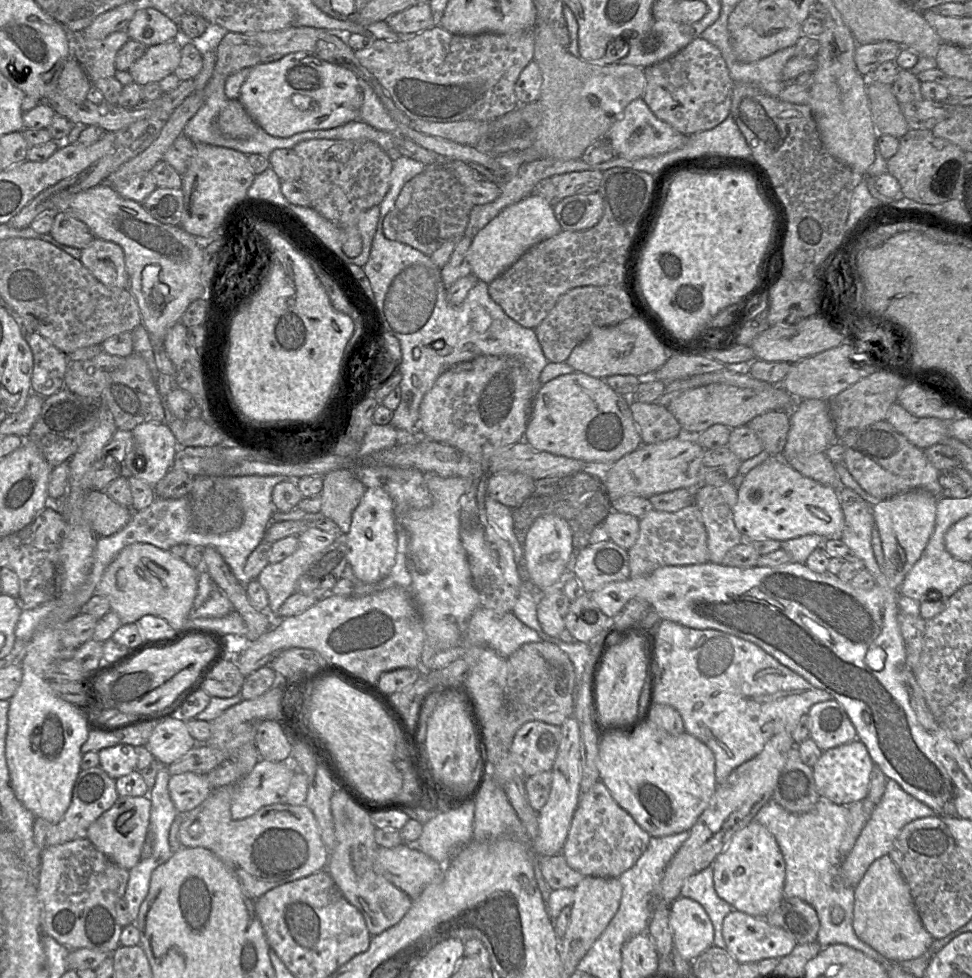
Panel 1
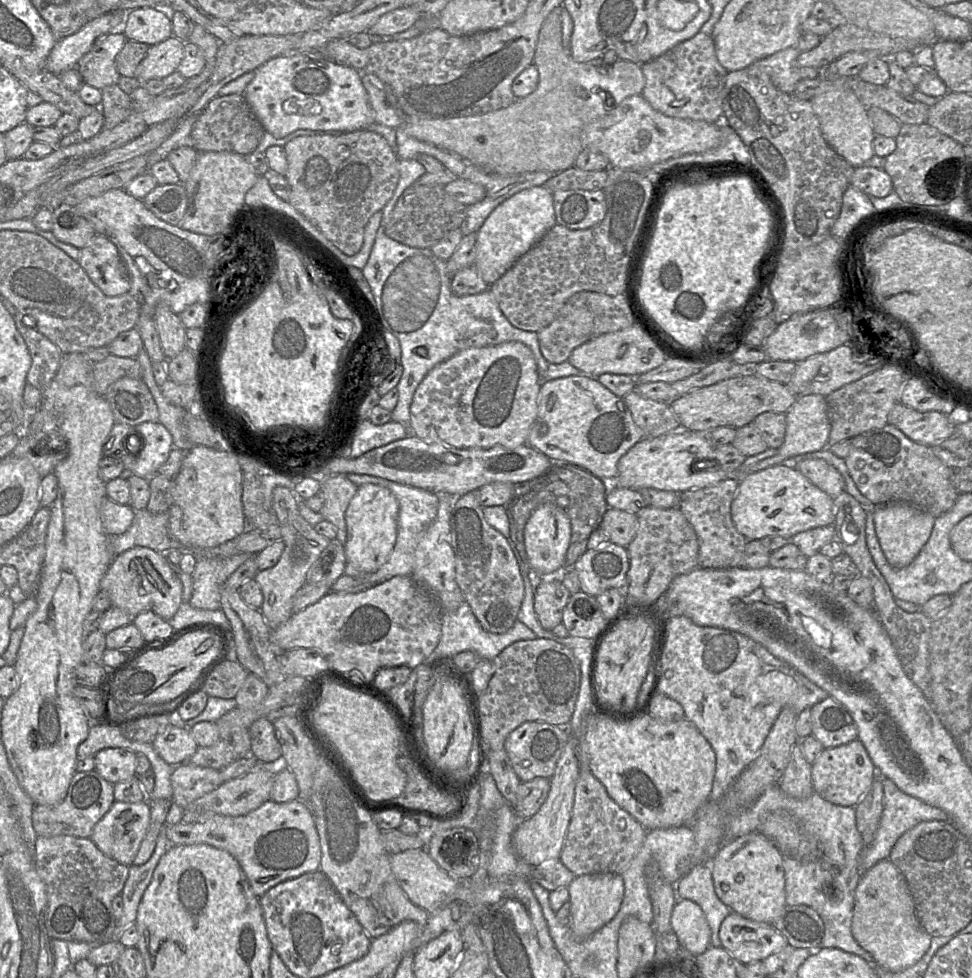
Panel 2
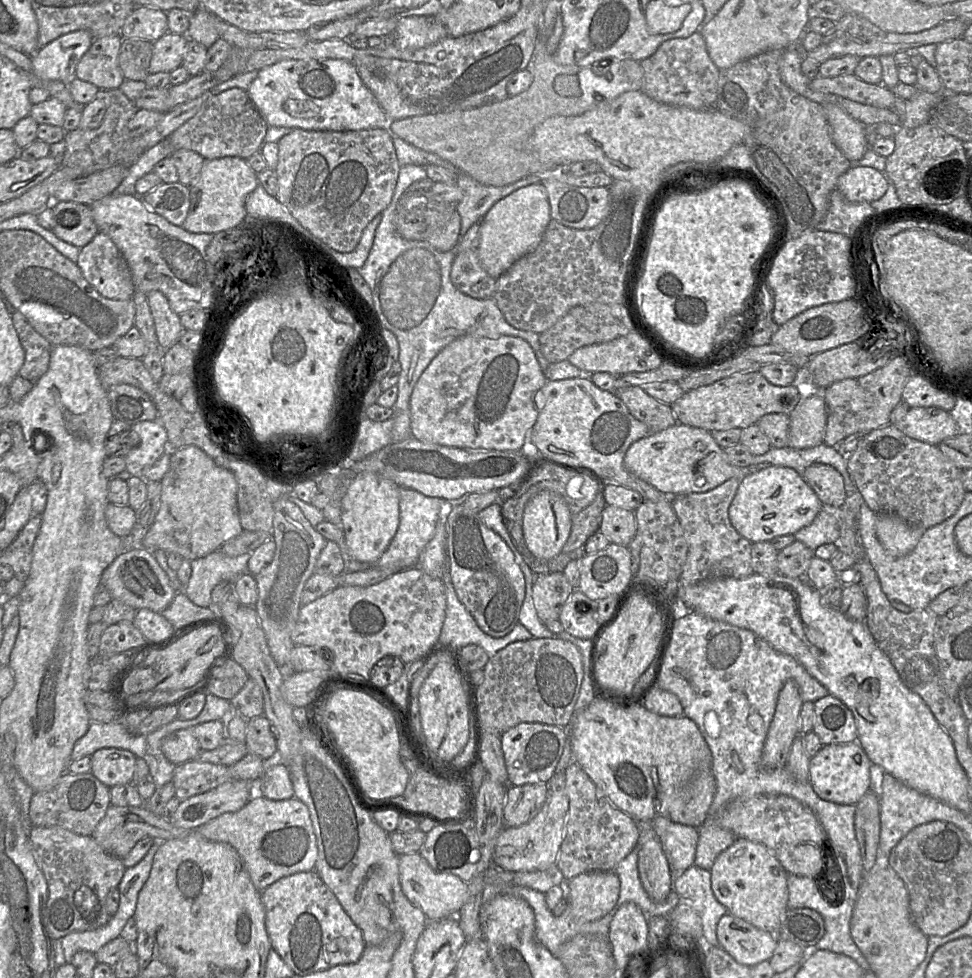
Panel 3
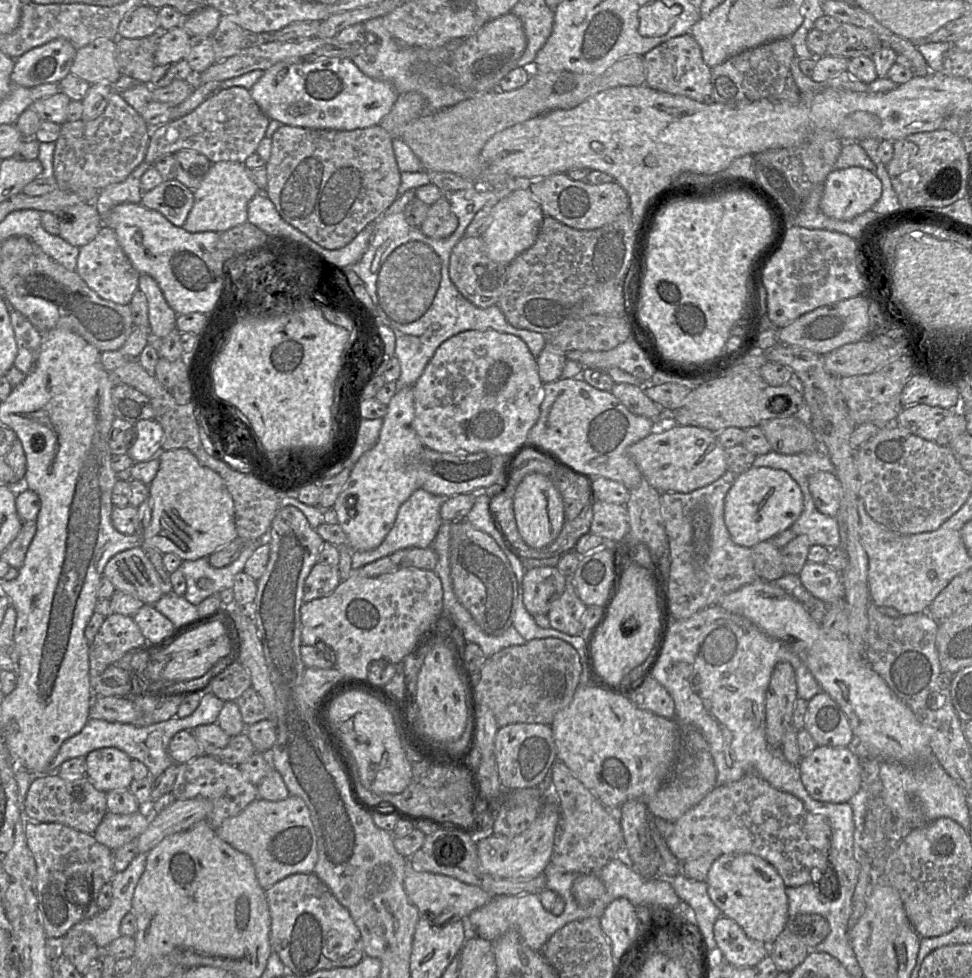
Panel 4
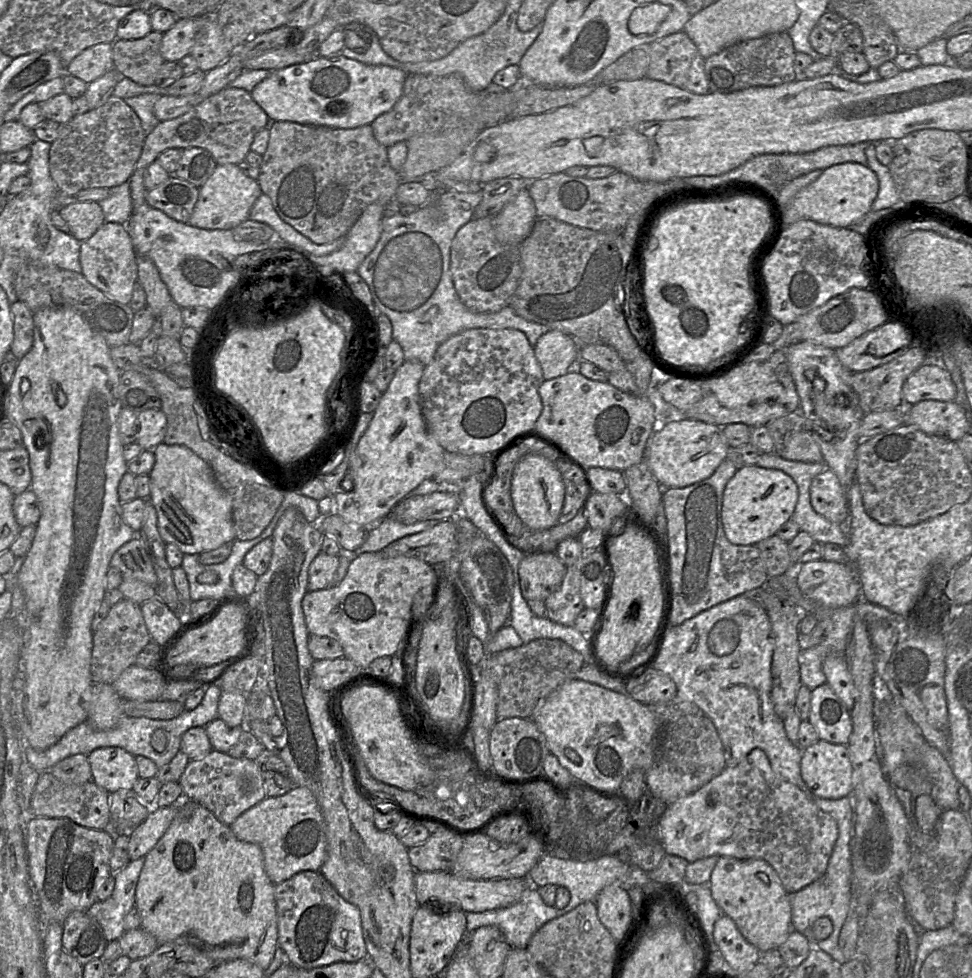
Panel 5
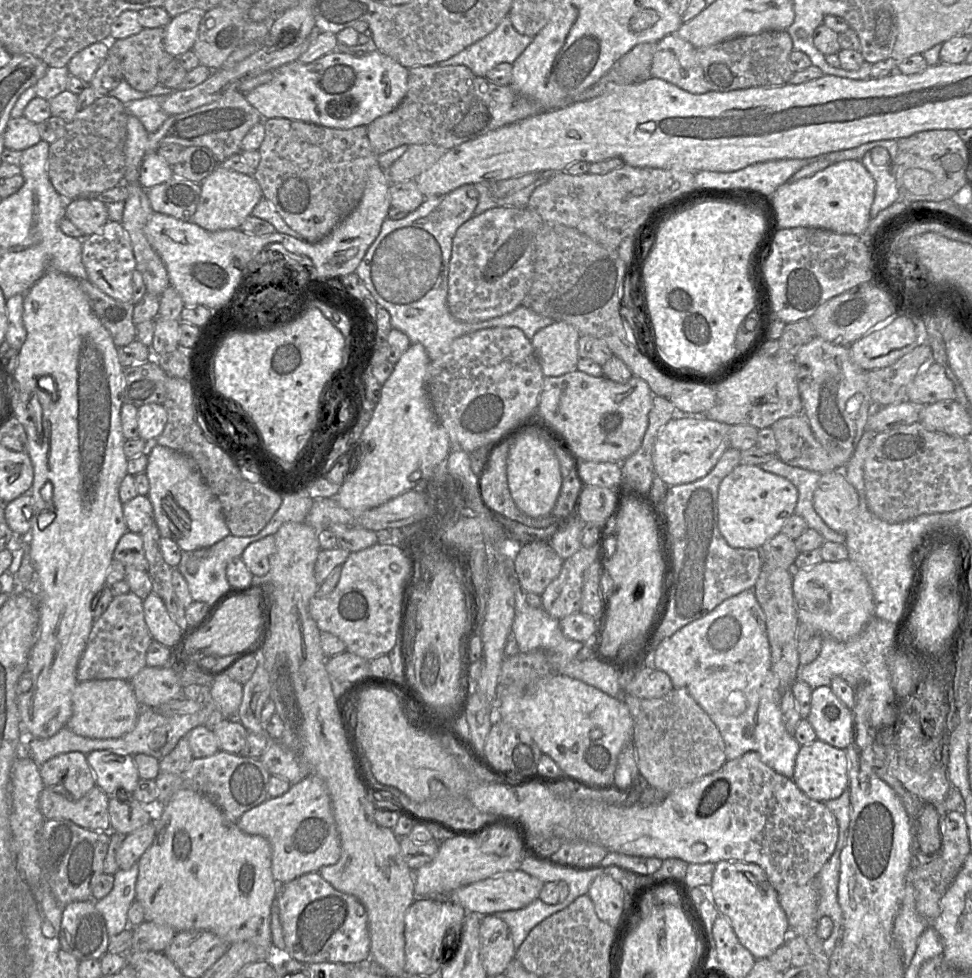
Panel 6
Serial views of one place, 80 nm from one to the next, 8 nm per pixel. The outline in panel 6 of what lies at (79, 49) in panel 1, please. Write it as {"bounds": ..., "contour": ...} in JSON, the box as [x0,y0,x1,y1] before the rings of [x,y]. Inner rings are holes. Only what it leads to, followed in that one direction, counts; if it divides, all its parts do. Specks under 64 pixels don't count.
{"bounds":[69,42,110,84],"contour":[[[97,42],[75,54],[69,61],[69,74],[89,84],[92,78],[110,53],[109,42]]]}

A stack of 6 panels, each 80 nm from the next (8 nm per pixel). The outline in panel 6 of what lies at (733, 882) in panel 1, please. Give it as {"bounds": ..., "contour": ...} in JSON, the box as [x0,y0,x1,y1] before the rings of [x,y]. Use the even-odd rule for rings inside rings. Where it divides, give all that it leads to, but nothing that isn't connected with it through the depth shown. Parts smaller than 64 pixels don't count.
{"bounds":[711,860,790,960],"contour":[[[723,860],[715,865],[711,893],[719,911],[730,922],[739,942],[756,960],[766,959],[790,936],[787,916],[763,869],[753,863]]]}

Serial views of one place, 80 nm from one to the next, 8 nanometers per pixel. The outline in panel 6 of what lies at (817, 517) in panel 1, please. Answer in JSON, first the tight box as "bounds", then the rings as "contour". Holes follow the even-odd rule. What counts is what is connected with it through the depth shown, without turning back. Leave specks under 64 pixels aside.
{"bounds":[717,464,798,549],"contour":[[[739,464],[719,484],[717,497],[718,528],[732,548],[760,549],[781,532],[787,519],[795,513],[798,490],[788,479],[767,472],[760,466]]]}

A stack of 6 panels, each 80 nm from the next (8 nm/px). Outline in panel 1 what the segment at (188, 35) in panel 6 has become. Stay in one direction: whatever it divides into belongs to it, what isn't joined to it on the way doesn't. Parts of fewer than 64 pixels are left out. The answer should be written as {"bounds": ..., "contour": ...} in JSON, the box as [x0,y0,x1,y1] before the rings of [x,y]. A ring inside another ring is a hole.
{"bounds":[129,40,181,86],"contour":[[[172,40],[149,46],[144,55],[129,68],[133,82],[141,86],[159,83],[173,74],[181,60],[181,40]]]}

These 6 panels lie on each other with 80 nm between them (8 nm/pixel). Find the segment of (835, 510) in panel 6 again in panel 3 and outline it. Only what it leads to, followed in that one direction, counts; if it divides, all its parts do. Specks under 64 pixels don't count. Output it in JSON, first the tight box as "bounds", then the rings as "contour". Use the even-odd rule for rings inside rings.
{"bounds":[803,463,844,510],"contour":[[[814,463],[805,469],[803,478],[816,493],[823,508],[837,510],[844,504],[844,479],[832,466]]]}

